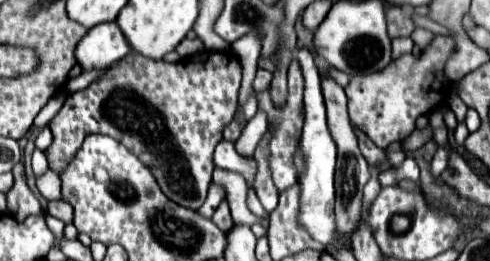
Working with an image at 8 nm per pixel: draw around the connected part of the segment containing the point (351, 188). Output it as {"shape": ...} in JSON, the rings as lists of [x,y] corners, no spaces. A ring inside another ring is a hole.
{"shape":[[[322,79],[322,95],[324,95],[326,109],[328,109],[328,127],[330,127],[332,139],[336,141],[336,147],[338,147],[338,161],[336,161],[336,223],[338,223],[338,229],[344,231],[350,237],[352,231],[358,225],[358,219],[360,219],[362,187],[370,179],[370,165],[358,149],[358,139],[356,139],[354,127],[352,127],[350,117],[348,117],[348,109],[346,109],[348,99],[346,99],[344,89],[338,83],[334,83],[332,79]]]}

